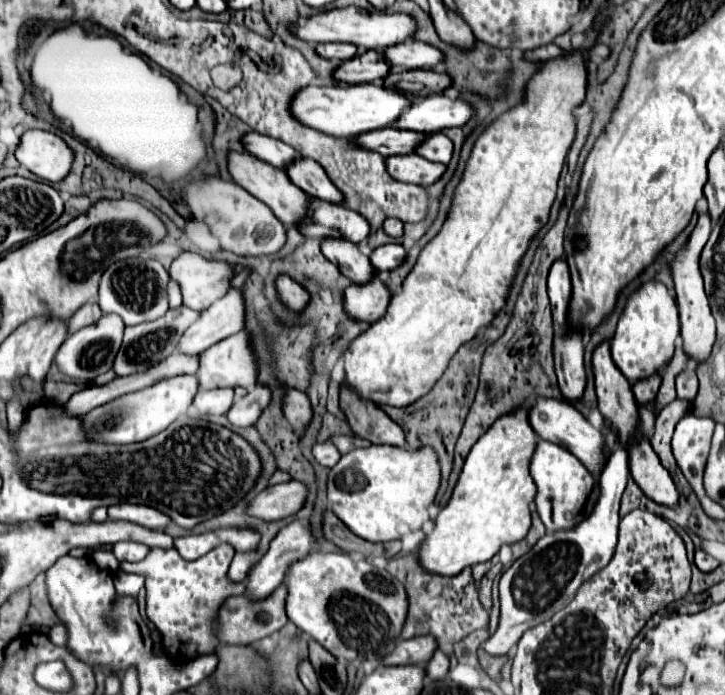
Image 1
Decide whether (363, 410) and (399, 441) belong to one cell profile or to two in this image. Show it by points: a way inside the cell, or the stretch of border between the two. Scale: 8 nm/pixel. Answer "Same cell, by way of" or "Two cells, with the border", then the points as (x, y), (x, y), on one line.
Same cell, by way of (380, 422)

